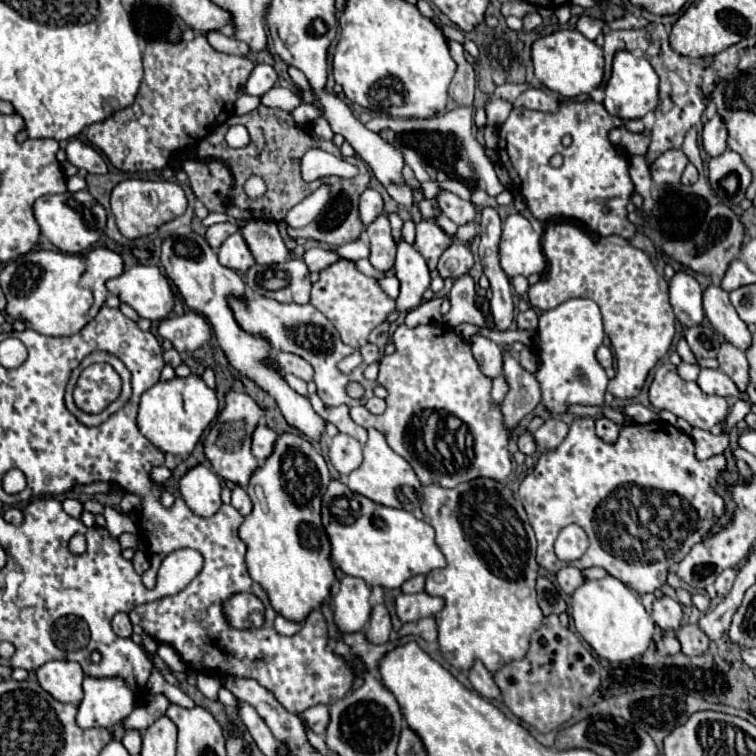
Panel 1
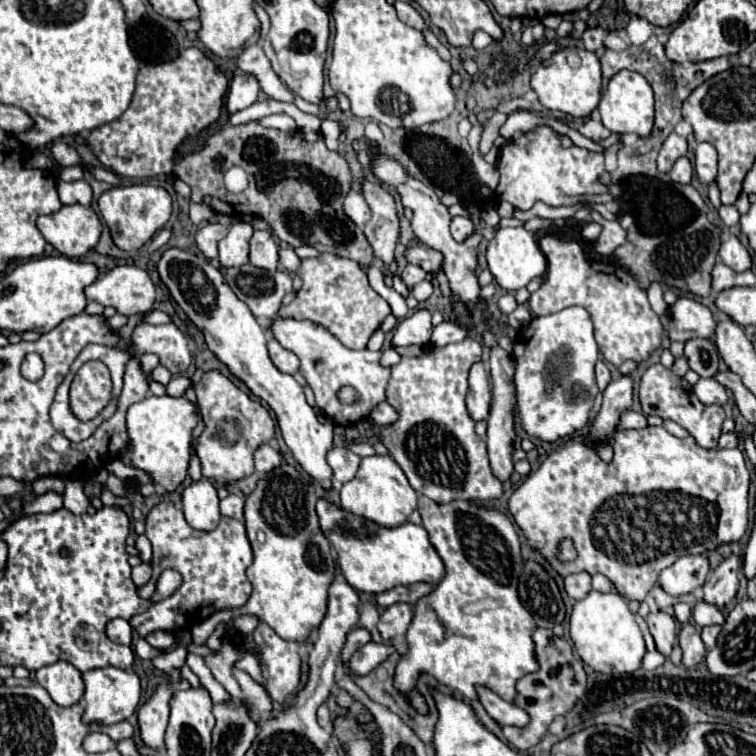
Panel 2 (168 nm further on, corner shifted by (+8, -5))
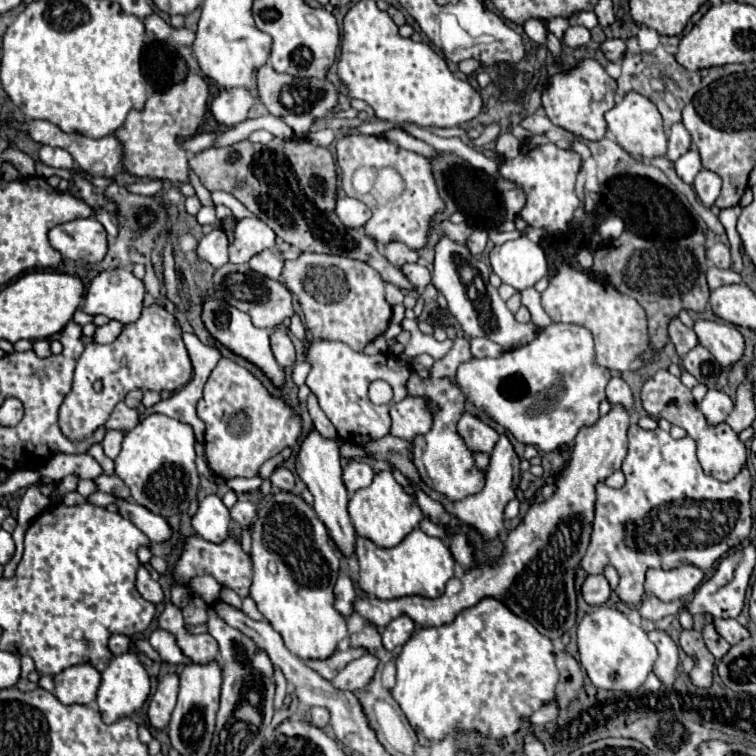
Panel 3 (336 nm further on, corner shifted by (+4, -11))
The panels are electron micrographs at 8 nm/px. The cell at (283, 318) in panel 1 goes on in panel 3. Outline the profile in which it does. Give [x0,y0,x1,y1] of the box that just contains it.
[306,340,412,444]

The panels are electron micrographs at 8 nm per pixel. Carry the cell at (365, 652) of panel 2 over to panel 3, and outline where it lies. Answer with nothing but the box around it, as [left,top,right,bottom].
[332,654,379,690]

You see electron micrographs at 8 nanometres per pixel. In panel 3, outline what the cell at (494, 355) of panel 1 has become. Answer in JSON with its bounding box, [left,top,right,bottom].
[458,414,498,454]

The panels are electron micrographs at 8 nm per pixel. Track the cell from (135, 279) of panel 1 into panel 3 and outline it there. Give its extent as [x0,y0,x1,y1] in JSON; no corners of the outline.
[84,270,144,324]

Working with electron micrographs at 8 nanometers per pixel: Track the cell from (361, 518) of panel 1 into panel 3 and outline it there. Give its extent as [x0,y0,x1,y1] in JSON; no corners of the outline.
[356,528,454,600]

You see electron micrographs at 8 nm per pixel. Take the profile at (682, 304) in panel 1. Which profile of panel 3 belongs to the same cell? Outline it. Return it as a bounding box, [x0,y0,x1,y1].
[694,320,744,370]

